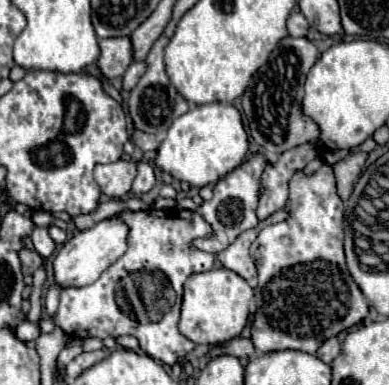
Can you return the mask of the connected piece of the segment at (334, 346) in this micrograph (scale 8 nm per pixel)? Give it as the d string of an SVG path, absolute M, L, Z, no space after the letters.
M328 338L316 352L316 356L326 364L330 364L338 354L340 354L340 342L336 338Z

